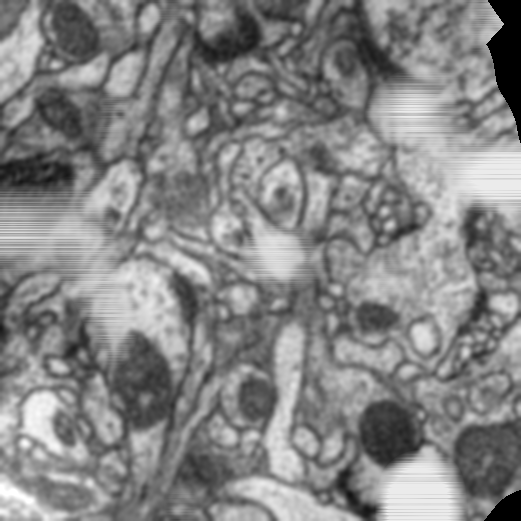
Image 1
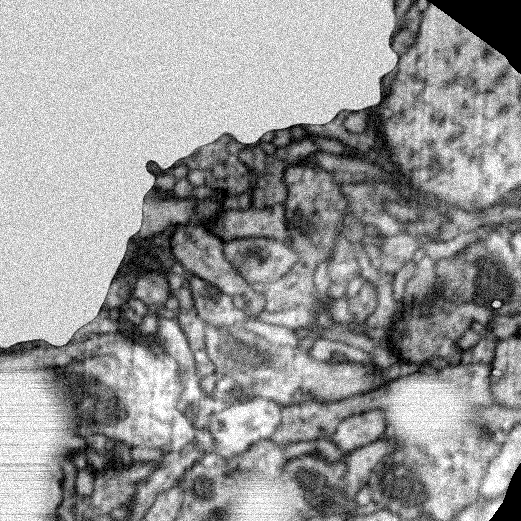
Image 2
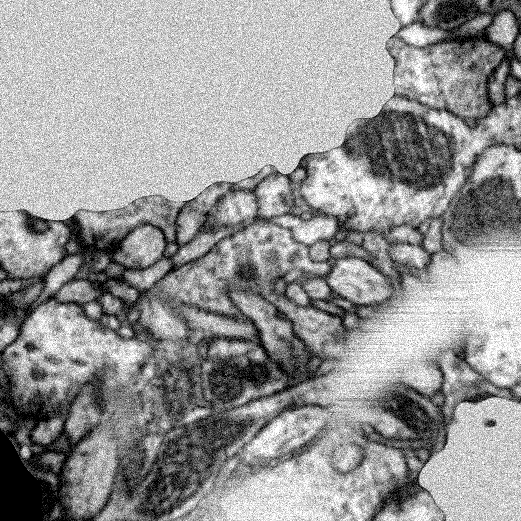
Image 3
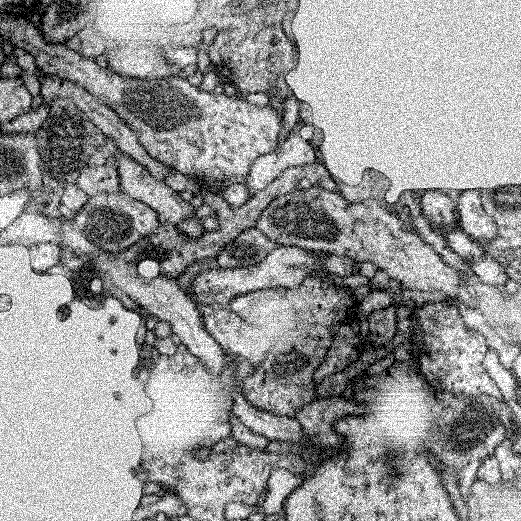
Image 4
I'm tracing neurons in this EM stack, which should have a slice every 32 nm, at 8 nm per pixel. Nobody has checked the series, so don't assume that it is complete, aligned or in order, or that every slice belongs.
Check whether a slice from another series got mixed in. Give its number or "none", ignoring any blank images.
3

